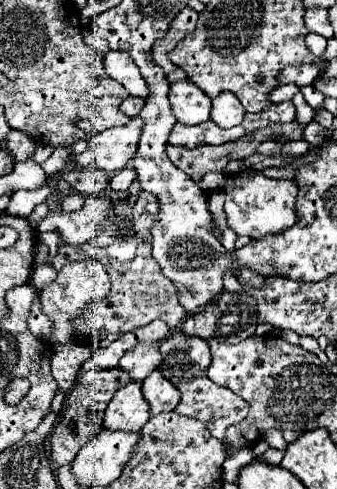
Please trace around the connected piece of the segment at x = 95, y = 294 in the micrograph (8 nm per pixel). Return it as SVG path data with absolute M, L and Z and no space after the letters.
M86 259L86 261L76 261L76 263L70 263L66 267L62 267L58 271L54 283L50 283L50 287L44 287L44 291L40 291L42 311L44 311L44 315L48 315L48 319L52 321L53 325L52 335L50 335L49 340L55 344L73 342L72 319L74 319L74 315L78 315L80 309L86 303L104 299L110 291L110 286L110 277L100 261Z

